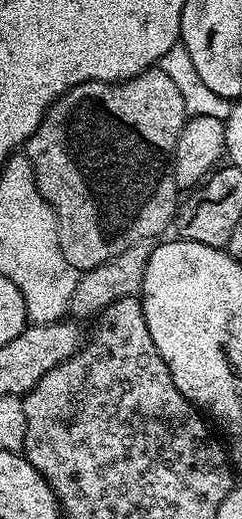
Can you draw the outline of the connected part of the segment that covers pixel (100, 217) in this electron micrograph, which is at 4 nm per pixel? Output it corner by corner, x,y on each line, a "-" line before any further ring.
158,69
143,71
140,75
123,80
122,83
102,83
91,79
87,83
71,87
57,102
47,108
46,113
43,114
41,125
37,125
37,129
27,139
25,153
33,165
35,184
41,197
45,197
45,201
49,201
49,205
55,211
61,253
65,257
65,261
69,261
69,265
73,265
81,273
88,271
109,261
109,257
117,257
117,253
125,253
125,249
129,249
129,245
154,240
154,235
159,235
166,227
168,230
172,226
177,214
177,200
181,195
180,188
175,185
175,150
177,141
181,137
183,124
187,122
188,118
185,101
181,101
181,92
177,90
177,85
173,85
171,78
165,77
165,73

